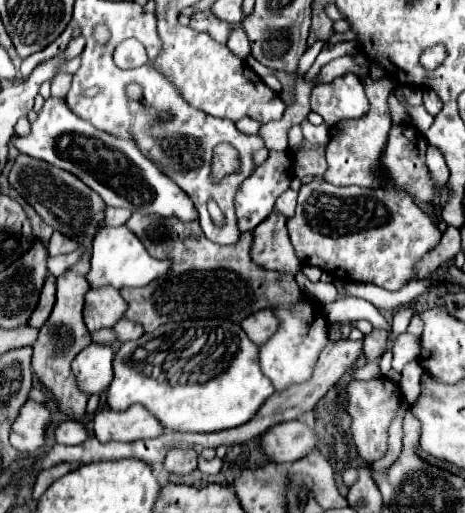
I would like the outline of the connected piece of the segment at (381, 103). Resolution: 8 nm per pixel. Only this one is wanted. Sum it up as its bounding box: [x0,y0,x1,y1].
[323,76,395,188]

